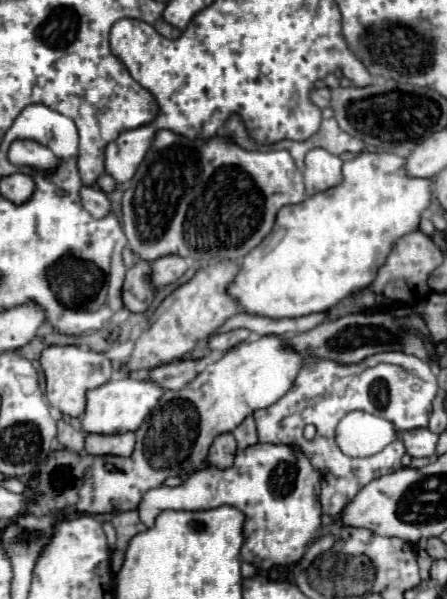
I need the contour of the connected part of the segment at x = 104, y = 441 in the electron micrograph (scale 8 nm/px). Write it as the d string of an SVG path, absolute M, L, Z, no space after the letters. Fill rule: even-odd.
M135 432L129 434L87 434L85 450L93 456L113 454L113 456L129 456L135 448Z

